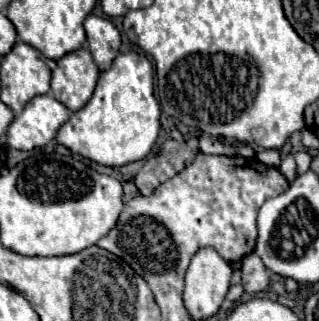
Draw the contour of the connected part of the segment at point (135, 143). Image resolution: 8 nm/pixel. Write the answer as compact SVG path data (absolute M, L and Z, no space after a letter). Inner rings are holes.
M120 53L112 67L100 73L92 99L60 127L56 141L90 161L108 167L144 159L160 131L160 105L154 97L154 69L144 53Z

